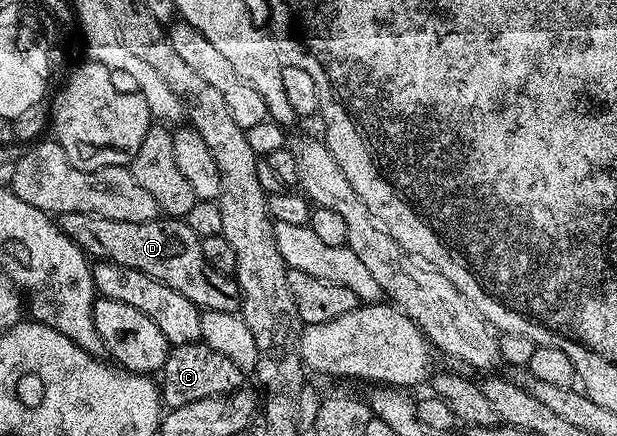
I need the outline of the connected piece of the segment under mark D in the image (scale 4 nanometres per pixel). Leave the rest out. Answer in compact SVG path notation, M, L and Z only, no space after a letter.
M70 212L59 215L58 225L60 231L80 246L85 255L134 268L174 288L174 292L182 292L182 296L186 296L186 300L200 307L201 311L217 310L235 314L241 309L240 285L233 275L218 272L210 268L210 264L206 264L200 247L201 238L188 227L187 221L157 216L149 222L127 222L82 212Z

